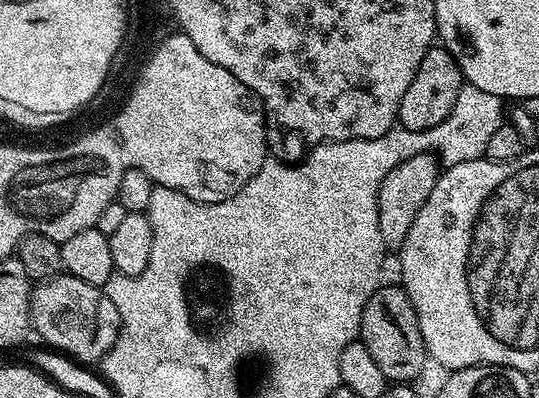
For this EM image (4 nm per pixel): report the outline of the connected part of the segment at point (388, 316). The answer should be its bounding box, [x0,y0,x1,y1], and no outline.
[358,283,429,382]

